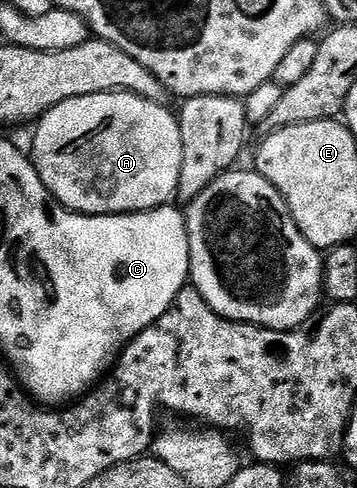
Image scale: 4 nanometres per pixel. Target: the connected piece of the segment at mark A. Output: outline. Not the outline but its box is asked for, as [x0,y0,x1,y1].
[30,91,182,215]

